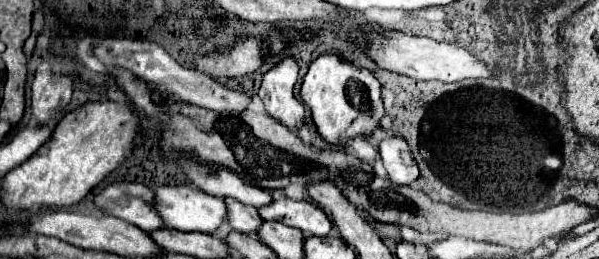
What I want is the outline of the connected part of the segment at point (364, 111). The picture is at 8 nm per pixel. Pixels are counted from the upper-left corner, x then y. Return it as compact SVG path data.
M321 55L311 65L301 85L301 99L311 109L317 133L331 145L345 147L355 137L367 137L381 127L385 105L377 77L339 55Z

